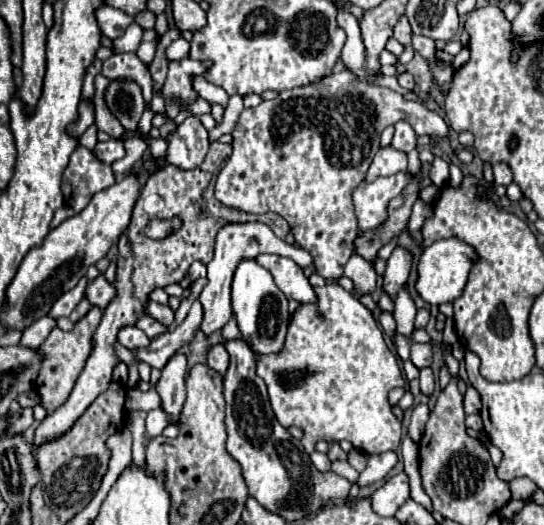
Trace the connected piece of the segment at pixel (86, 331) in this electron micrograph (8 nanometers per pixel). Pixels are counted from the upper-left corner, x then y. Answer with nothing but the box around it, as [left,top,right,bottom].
[35,306,101,412]

